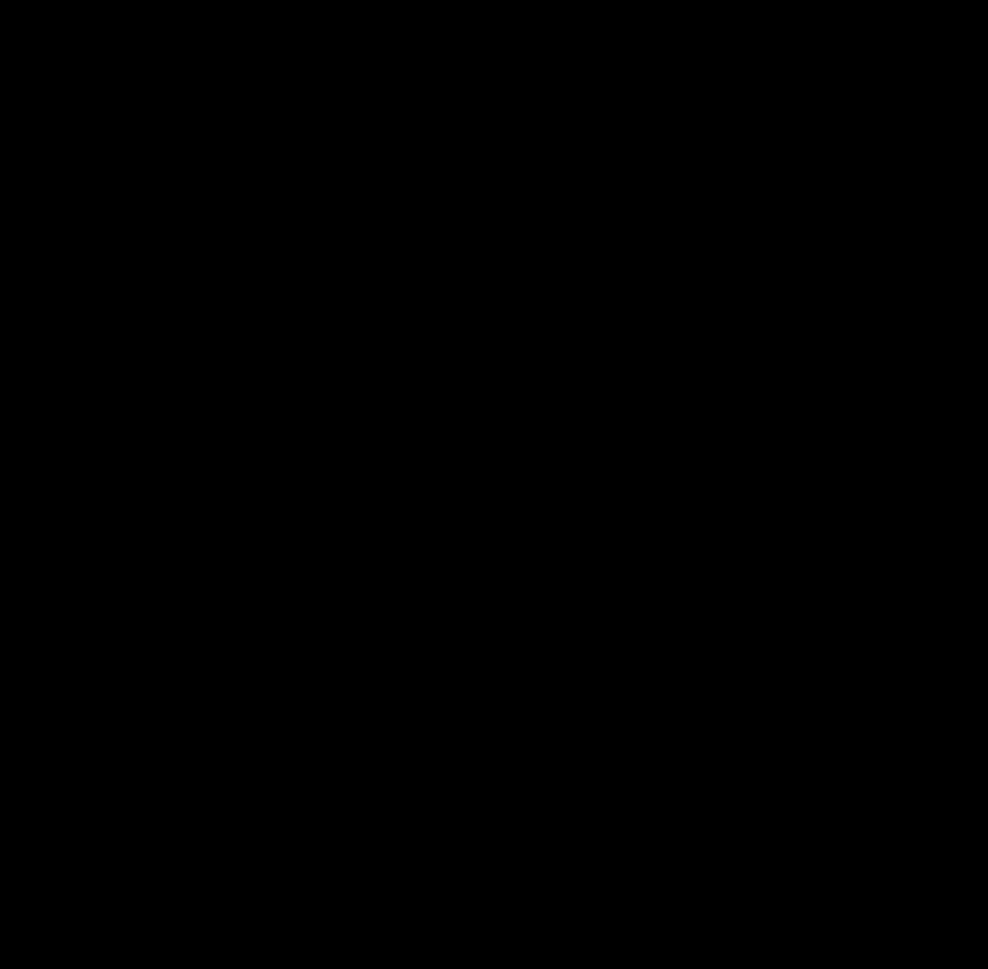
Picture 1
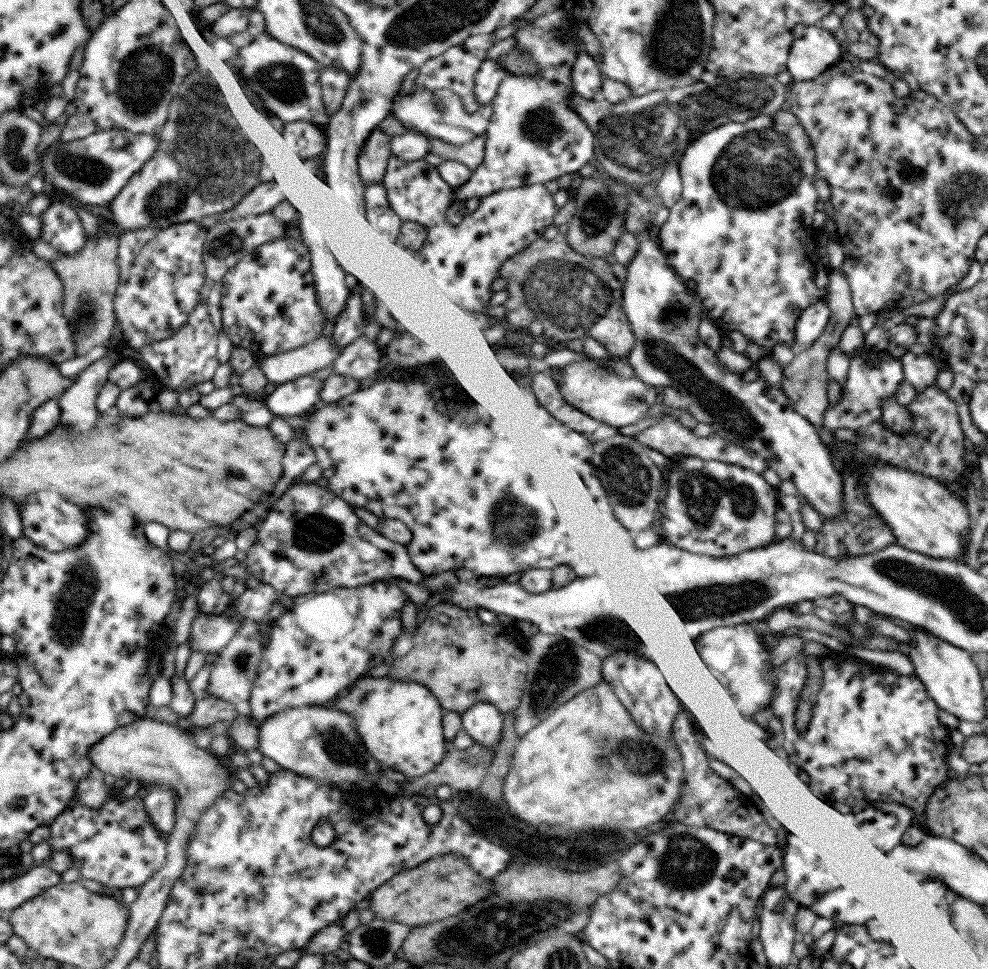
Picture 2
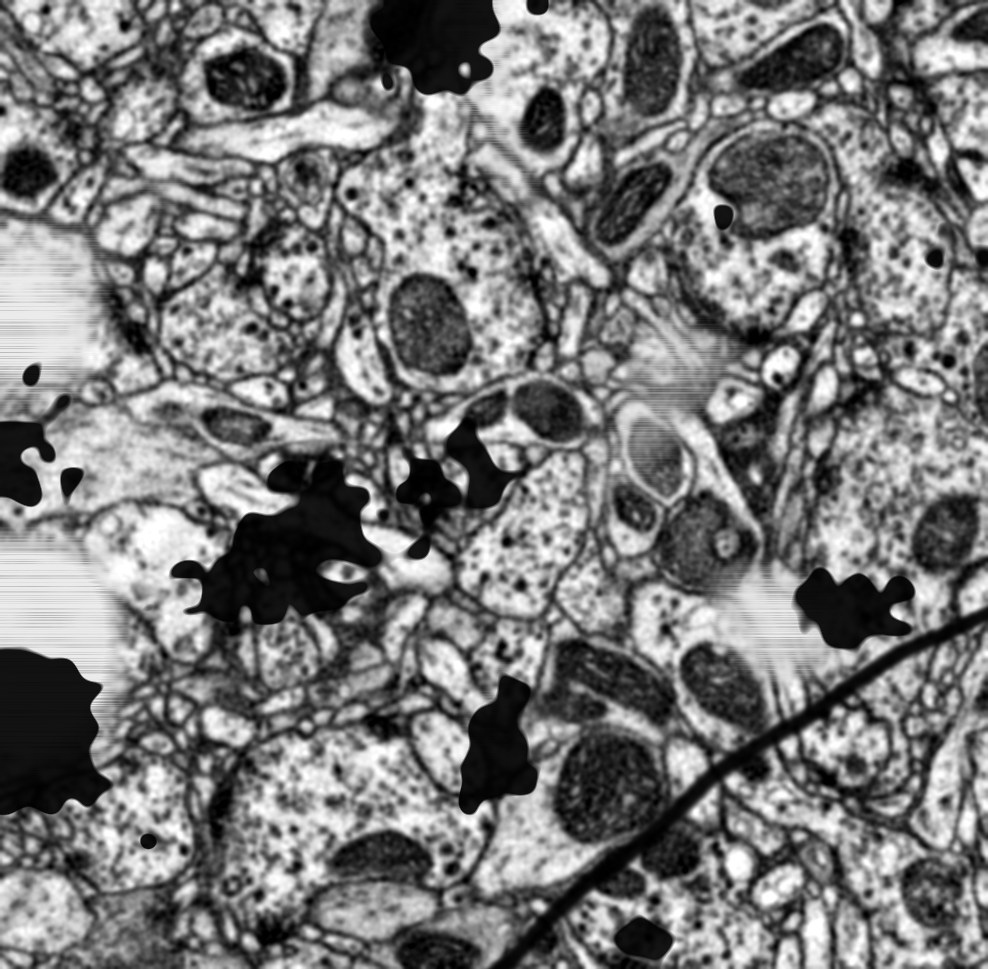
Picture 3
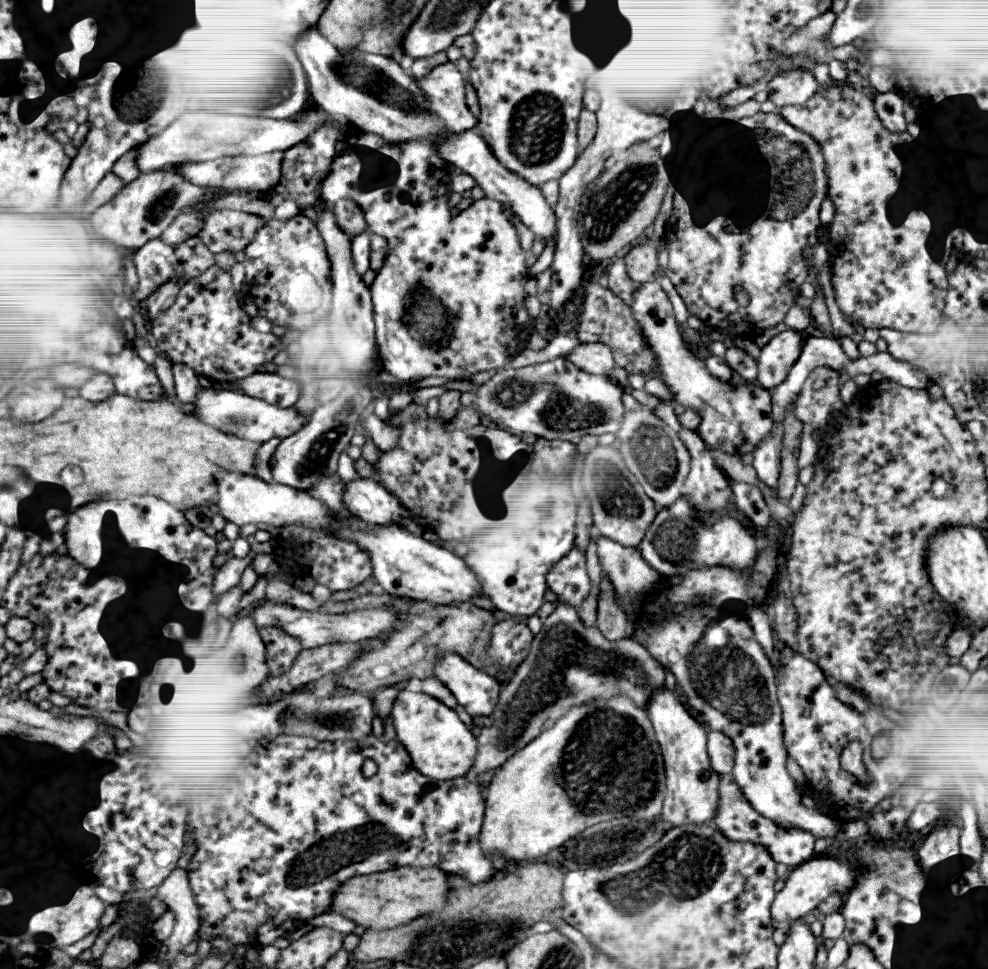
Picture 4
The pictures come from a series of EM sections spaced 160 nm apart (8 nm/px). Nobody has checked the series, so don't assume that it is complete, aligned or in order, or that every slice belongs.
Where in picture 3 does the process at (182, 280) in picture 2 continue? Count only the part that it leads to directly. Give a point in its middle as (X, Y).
(156, 271)

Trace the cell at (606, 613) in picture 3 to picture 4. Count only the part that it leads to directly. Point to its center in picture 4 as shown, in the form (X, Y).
(568, 579)

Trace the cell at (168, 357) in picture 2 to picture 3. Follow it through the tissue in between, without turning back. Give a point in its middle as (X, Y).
(211, 327)

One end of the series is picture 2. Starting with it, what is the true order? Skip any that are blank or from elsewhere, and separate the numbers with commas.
2, 4, 3

